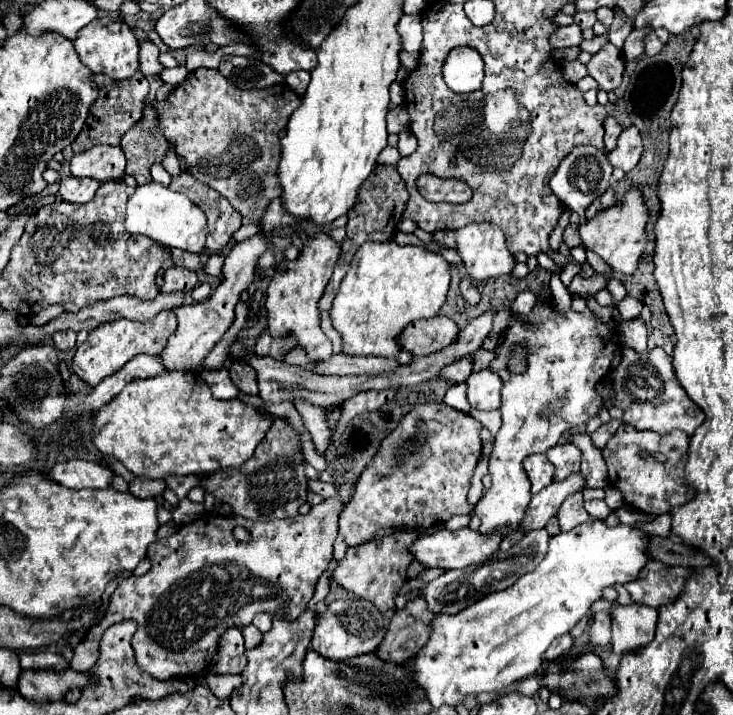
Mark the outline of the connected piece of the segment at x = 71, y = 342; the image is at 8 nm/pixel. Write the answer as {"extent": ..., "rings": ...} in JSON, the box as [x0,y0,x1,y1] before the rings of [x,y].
{"extent":[53,331,75,351],"rings":[[[57,331],[55,335],[53,335],[53,343],[55,343],[55,347],[57,349],[61,349],[61,351],[67,351],[67,349],[73,349],[75,347],[75,333],[73,331]]]}

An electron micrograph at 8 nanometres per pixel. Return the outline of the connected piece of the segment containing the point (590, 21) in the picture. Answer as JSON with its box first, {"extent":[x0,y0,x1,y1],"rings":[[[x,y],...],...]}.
{"extent":[574,12,597,30],"rings":[[[577,12],[574,16],[574,23],[580,26],[582,30],[592,28],[597,22],[595,12]]]}

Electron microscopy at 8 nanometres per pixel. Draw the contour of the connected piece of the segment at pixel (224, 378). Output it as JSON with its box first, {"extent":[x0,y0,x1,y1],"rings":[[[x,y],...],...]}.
{"extent":[199,367,239,399],"rings":[[[223,367],[221,369],[203,369],[199,375],[211,387],[213,397],[217,397],[217,399],[235,399],[237,397],[239,389],[233,385],[227,369],[223,369]]]}

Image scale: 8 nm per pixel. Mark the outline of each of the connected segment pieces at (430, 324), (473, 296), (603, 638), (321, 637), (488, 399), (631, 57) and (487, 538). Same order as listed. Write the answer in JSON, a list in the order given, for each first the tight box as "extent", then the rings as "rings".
[{"extent":[397,317,459,355],"rings":[[[433,317],[425,321],[415,321],[401,331],[397,343],[401,343],[401,351],[409,351],[411,355],[429,355],[441,351],[457,339],[459,327],[449,317]]]},{"extent":[461,277,481,305],"rings":[[[469,277],[461,279],[461,295],[463,295],[471,305],[477,305],[477,303],[479,303],[479,299],[481,299],[477,285],[475,285]]]},{"extent":[591,611,611,645],"rings":[[[609,611],[595,613],[591,623],[591,643],[595,645],[607,645],[611,643],[611,615]]]},{"extent":[311,599,385,661],"rings":[[[365,599],[333,601],[331,605],[327,605],[327,611],[317,617],[317,627],[311,639],[311,649],[323,655],[325,659],[343,661],[357,655],[373,653],[379,647],[383,637],[385,637],[383,617],[369,601]]]},{"extent":[467,369,501,409],"rings":[[[483,369],[467,379],[467,399],[473,409],[499,409],[501,407],[501,379]]]},{"extent":[623,27,649,61],"rings":[[[643,27],[643,29],[633,29],[629,33],[629,37],[625,39],[625,45],[623,45],[623,55],[627,61],[635,61],[643,55],[643,39],[645,35],[649,35],[649,27]]]},{"extent":[411,527,501,569],"rings":[[[469,527],[459,531],[447,531],[441,529],[435,535],[419,535],[417,541],[411,545],[411,555],[415,561],[419,561],[425,569],[441,567],[441,569],[465,569],[469,565],[481,565],[485,559],[489,559],[493,553],[499,551],[501,539],[497,535],[483,535],[479,531],[471,531]]]}]

